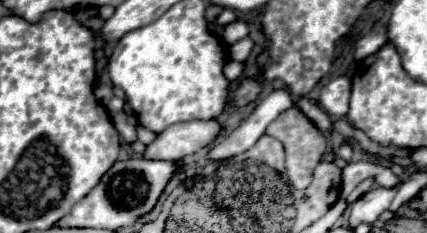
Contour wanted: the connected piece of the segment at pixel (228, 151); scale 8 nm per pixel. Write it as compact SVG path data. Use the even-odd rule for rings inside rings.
M288 89L272 91L256 105L256 109L230 135L224 137L220 145L216 145L210 151L210 159L222 161L248 151L266 133L266 127L290 107L294 107L294 99Z

